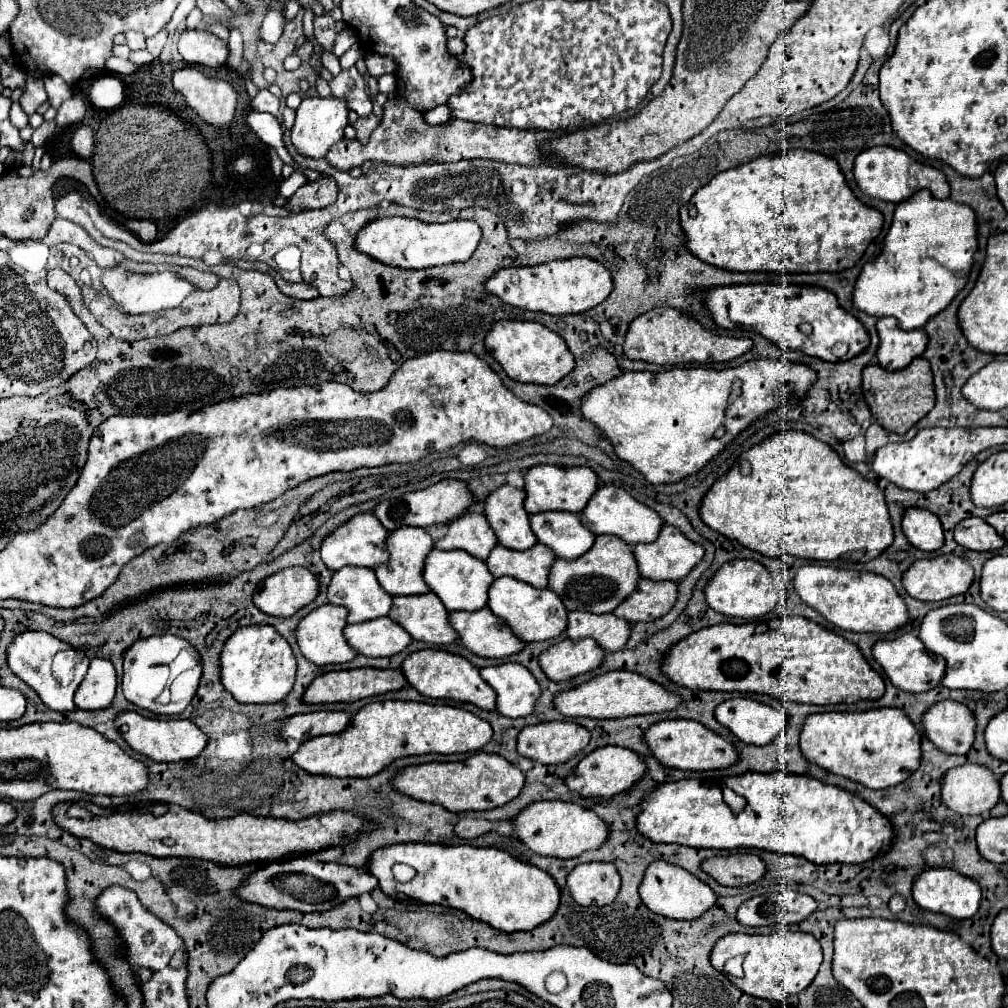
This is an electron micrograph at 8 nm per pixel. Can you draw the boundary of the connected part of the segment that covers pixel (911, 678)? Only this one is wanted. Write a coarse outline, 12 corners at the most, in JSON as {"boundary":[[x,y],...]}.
{"boundary":[[907,632],[873,646],[893,686],[927,692],[945,660]]}

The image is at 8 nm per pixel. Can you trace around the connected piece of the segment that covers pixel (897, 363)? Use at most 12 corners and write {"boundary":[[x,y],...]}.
{"boundary":[[879,318],[877,360],[887,370],[905,368],[925,352],[925,330],[903,330]]}

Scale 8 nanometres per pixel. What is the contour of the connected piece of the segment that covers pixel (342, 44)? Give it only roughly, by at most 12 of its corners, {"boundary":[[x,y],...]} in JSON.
{"boundary":[[351,28],[337,34],[331,54],[341,58],[357,42]]}

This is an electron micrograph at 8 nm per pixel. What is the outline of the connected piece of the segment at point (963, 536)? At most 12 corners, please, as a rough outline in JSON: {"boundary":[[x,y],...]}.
{"boundary":[[965,518],[955,540],[977,552],[995,552],[1005,538],[983,518]]}

